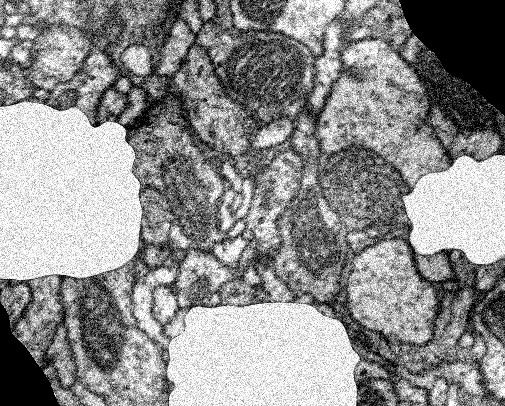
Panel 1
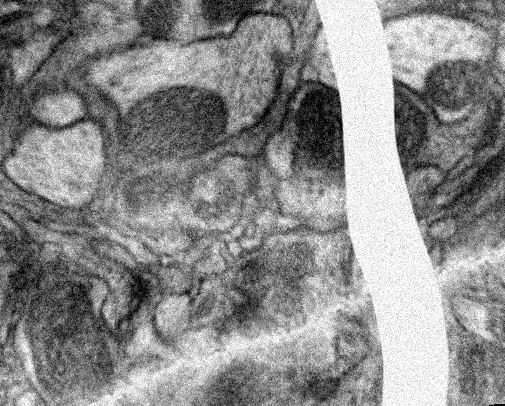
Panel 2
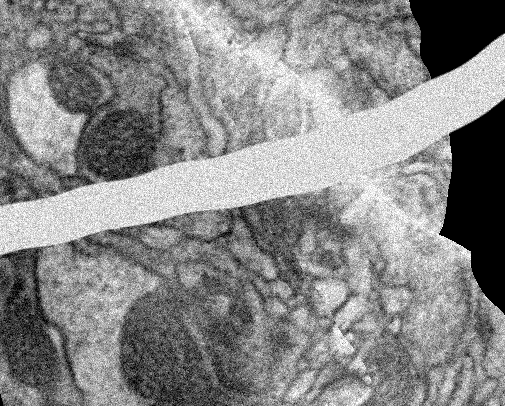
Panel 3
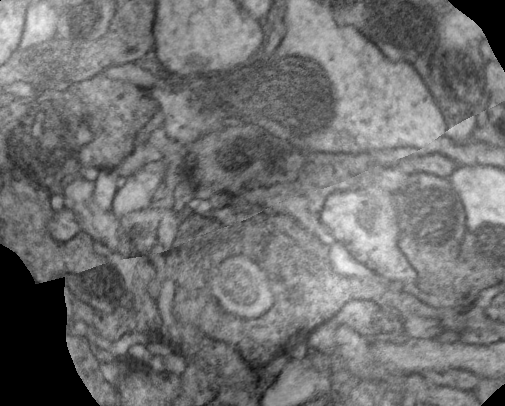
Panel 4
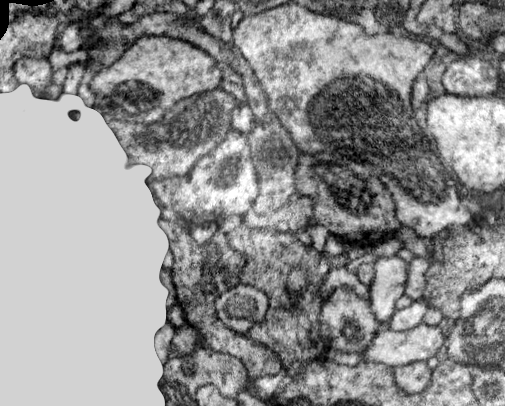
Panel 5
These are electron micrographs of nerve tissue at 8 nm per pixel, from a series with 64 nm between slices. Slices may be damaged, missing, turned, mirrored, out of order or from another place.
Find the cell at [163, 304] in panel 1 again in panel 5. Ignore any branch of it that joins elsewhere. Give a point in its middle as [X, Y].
[420, 344]

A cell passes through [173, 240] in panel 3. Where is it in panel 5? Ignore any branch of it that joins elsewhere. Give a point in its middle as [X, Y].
[241, 120]

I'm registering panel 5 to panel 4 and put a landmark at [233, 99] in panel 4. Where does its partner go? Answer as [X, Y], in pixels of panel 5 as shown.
[405, 166]

